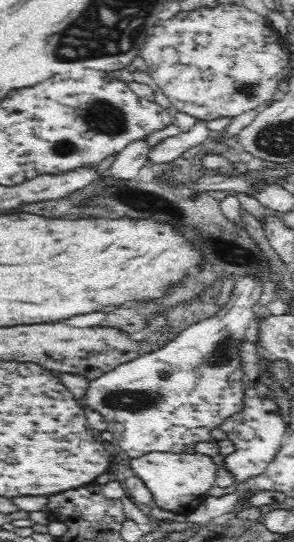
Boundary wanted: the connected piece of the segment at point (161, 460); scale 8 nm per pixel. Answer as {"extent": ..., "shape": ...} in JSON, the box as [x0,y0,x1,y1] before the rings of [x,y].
{"extent":[127,449,217,513],"shape":[[[190,449],[184,452],[147,450],[138,456],[129,456],[127,463],[148,489],[152,505],[171,513],[184,513],[199,505],[208,495],[217,474],[217,464],[211,455]]]}

